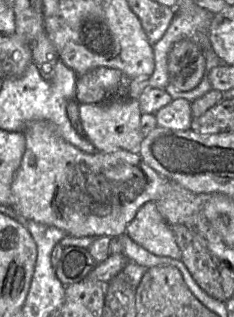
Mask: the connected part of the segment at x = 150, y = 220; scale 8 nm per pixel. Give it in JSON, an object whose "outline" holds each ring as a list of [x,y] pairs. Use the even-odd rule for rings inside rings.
{"outline":[[[148,202],[138,210],[127,226],[126,234],[153,255],[181,259],[172,228],[159,213],[155,202]]]}

